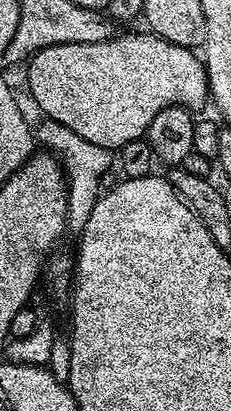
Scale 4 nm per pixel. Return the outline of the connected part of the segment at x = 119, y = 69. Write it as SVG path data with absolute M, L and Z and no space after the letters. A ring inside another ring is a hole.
M140 30L134 36L114 35L112 38L103 42L79 42L78 44L60 44L59 46L47 46L34 52L28 61L29 80L31 93L35 96L36 107L42 109L44 115L67 126L68 130L73 130L80 138L85 138L88 142L93 142L97 146L103 146L112 150L120 150L127 142L142 139L148 133L151 126L151 118L155 118L155 114L159 114L159 110L170 108L173 104L179 104L182 108L197 110L204 100L210 99L209 91L209 75L205 72L204 59L194 49L184 48L183 46L175 46L171 42L167 42L163 38L154 36L148 31Z

